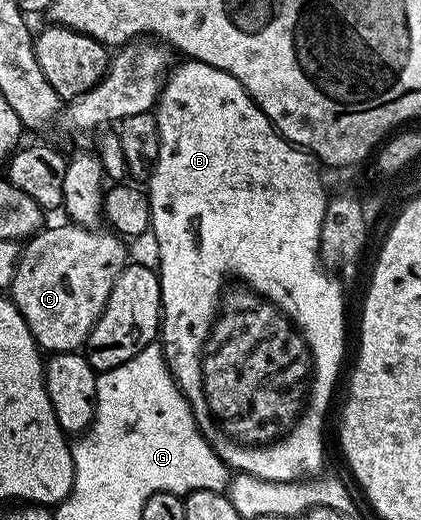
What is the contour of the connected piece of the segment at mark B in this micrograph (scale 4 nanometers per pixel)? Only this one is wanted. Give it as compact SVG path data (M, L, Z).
M183 61L183 64L179 68L177 67L168 74L163 90L159 92L159 102L153 108L157 129L159 130L159 156L155 162L151 178L146 180L145 183L147 200L151 206L150 234L155 235L155 247L159 250L157 274L161 285L161 305L163 306L161 316L163 356L169 365L171 376L175 378L175 384L181 388L183 396L189 401L191 412L195 414L195 420L201 429L201 433L232 472L261 477L265 481L281 481L282 483L293 483L302 480L304 477L318 476L320 474L318 471L323 467L323 426L327 423L327 406L331 403L331 394L335 391L335 382L338 381L339 370L343 367L343 342L347 339L347 319L343 316L343 287L333 276L327 275L328 268L321 262L319 254L321 225L323 224L329 198L328 192L323 192L323 183L319 180L320 164L310 151L304 151L303 148L295 146L276 131L275 126L269 121L269 117L265 117L263 110L257 106L255 100L249 97L249 93L237 81L237 77L229 77L229 73L225 73L221 69L213 69L213 65L205 65L194 61Z

